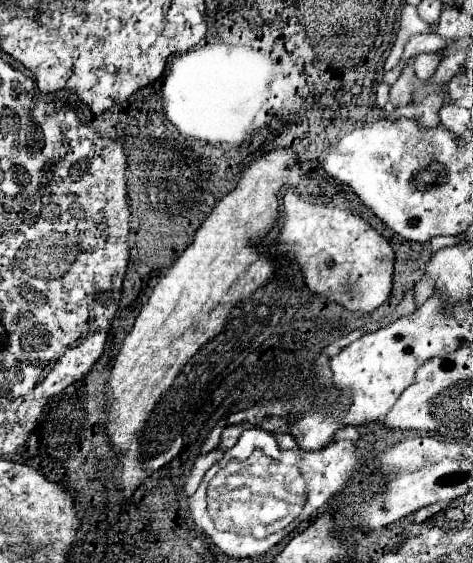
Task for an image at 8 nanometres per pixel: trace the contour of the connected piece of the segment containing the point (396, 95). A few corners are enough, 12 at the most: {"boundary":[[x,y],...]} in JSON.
{"boundary":[[415,56],[403,62],[399,80],[391,86],[393,106],[409,104],[417,82]]}

